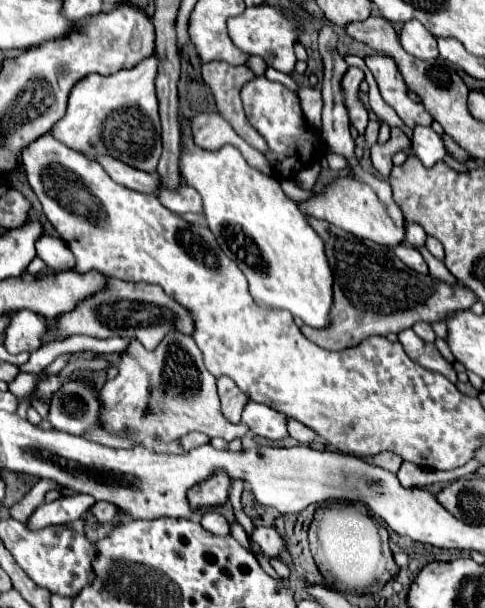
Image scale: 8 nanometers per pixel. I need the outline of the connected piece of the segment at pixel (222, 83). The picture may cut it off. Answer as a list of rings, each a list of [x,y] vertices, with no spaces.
[[[208,62],[202,66],[202,78],[210,84],[216,98],[216,108],[232,124],[236,134],[240,134],[256,150],[264,152],[266,142],[260,138],[260,134],[256,134],[256,130],[252,130],[252,126],[248,126],[240,100],[242,82],[254,78],[254,72],[246,66],[232,66],[228,62]]]

